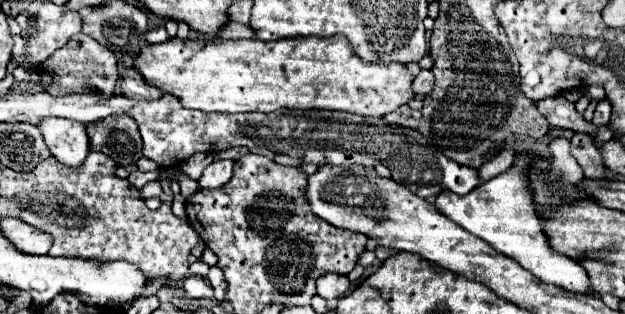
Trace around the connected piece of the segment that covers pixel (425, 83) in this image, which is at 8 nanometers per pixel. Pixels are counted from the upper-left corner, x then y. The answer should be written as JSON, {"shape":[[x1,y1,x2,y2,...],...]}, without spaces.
{"shape":[[420,71,416,75,412,87,414,87,414,91,418,95,428,95,432,91,432,87,434,87,434,75,432,75,432,71]]}

